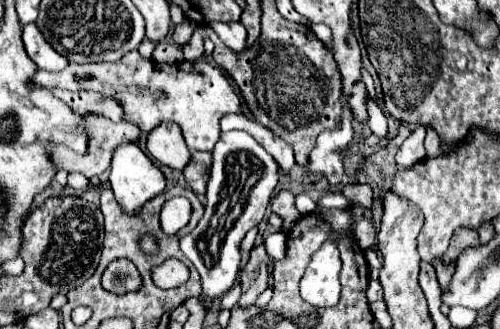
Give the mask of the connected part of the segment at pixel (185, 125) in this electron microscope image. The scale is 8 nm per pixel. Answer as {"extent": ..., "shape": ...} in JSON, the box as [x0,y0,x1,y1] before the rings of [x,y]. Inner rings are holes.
{"extent":[35,50,241,150],"shape":[[[137,50],[125,54],[117,62],[95,62],[95,64],[75,64],[69,62],[65,70],[45,72],[37,70],[35,80],[47,90],[93,90],[103,96],[117,100],[123,106],[125,120],[139,126],[145,134],[157,128],[161,122],[175,122],[185,142],[191,150],[213,150],[221,136],[219,120],[225,114],[241,114],[241,100],[233,92],[227,76],[203,60],[177,62],[177,64],[157,64],[143,58]]]}

